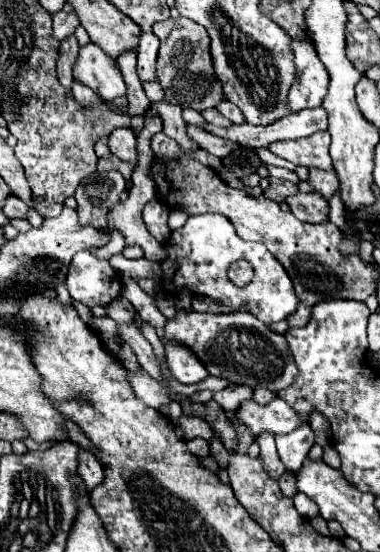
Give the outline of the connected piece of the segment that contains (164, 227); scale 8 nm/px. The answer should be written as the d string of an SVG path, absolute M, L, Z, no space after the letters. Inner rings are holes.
M154 200L150 204L144 206L144 222L148 232L158 240L158 242L166 242L166 238L170 238L170 228L168 228L168 208L160 202Z

